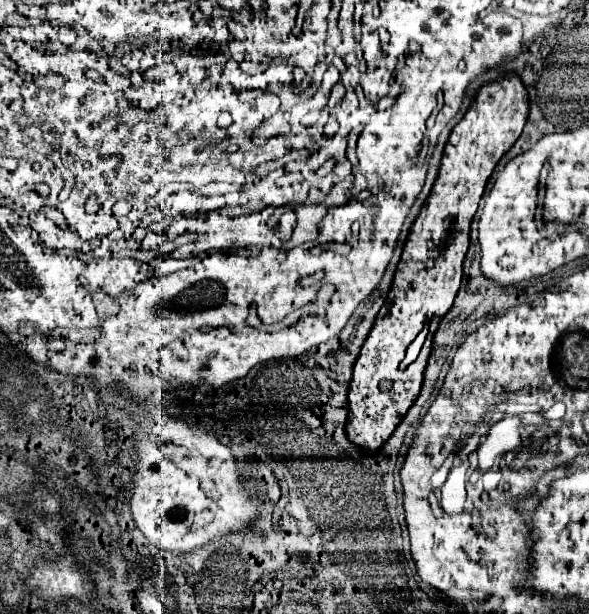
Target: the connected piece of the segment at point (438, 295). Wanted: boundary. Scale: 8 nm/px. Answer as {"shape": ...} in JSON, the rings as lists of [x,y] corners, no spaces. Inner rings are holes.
{"shape":[[[506,76],[480,88],[476,102],[450,134],[450,140],[444,148],[440,174],[410,228],[386,304],[378,312],[378,318],[354,364],[348,392],[350,412],[346,434],[354,444],[366,448],[368,452],[376,452],[378,446],[382,446],[390,438],[398,422],[406,416],[420,394],[434,332],[440,320],[452,308],[452,302],[460,288],[462,262],[470,244],[470,222],[478,210],[490,174],[494,172],[500,158],[520,138],[526,116],[528,94],[522,82],[518,76]],[[426,322],[428,336],[418,358],[408,364],[406,370],[400,370],[406,348],[416,340]],[[382,380],[390,380],[392,388],[382,392],[378,388]]]}

